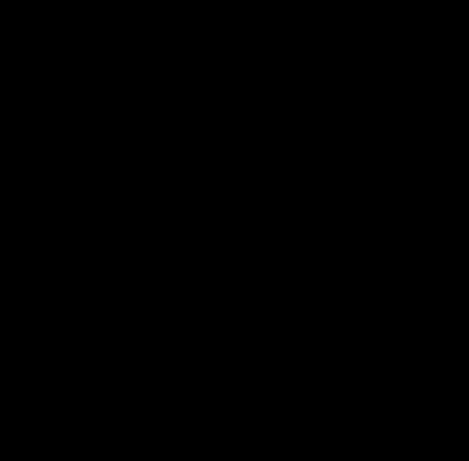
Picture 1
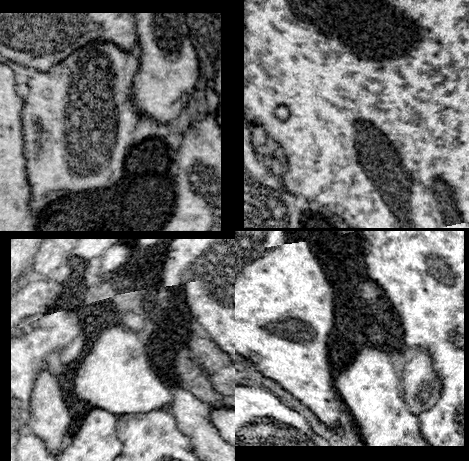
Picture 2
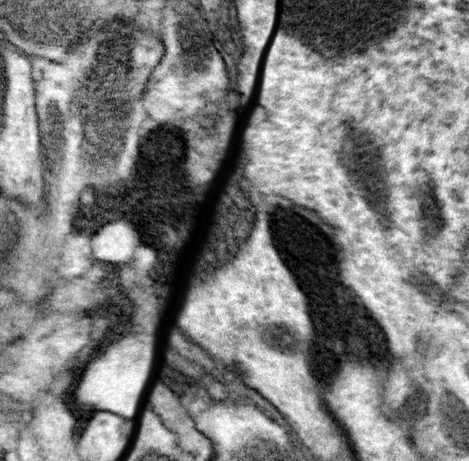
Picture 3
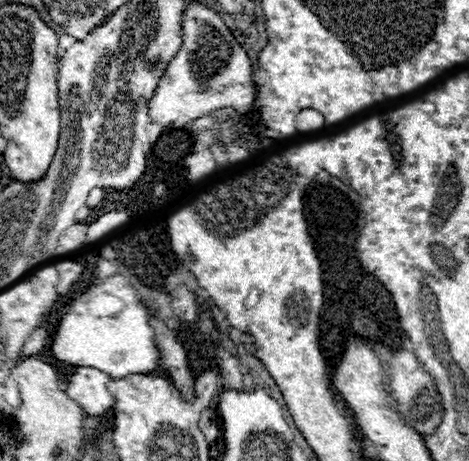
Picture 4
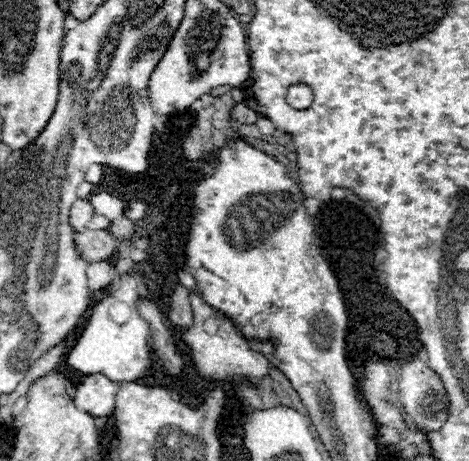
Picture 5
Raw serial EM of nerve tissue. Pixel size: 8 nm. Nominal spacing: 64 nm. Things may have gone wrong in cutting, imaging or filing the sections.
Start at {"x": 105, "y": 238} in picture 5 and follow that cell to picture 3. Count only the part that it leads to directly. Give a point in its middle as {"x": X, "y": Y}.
{"x": 73, "y": 297}

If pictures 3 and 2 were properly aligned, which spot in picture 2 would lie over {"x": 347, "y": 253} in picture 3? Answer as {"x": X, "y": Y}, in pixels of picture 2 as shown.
{"x": 375, "y": 245}

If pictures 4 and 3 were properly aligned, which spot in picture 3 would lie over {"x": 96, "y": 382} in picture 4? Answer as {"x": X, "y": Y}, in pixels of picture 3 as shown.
{"x": 108, "y": 426}

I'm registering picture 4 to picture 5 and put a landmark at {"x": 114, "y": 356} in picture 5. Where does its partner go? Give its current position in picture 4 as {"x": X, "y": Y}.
{"x": 103, "y": 349}

